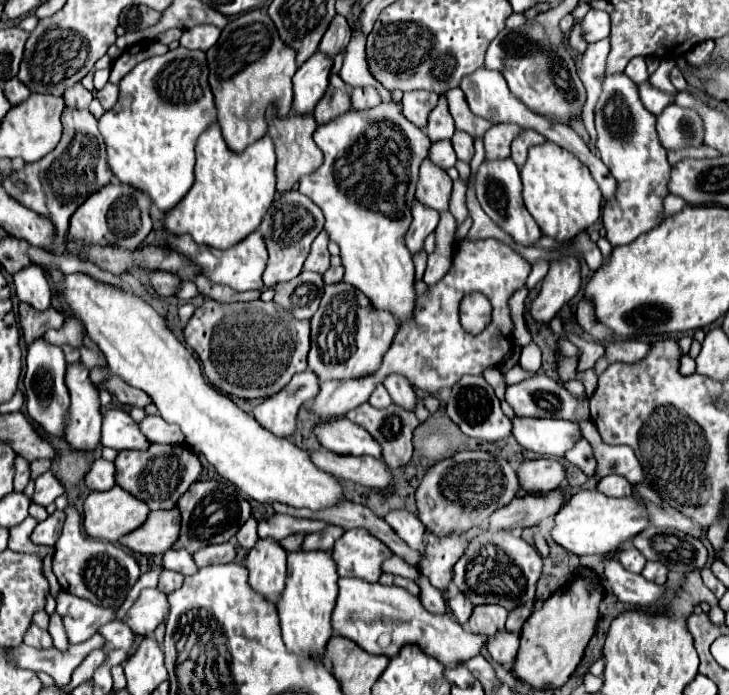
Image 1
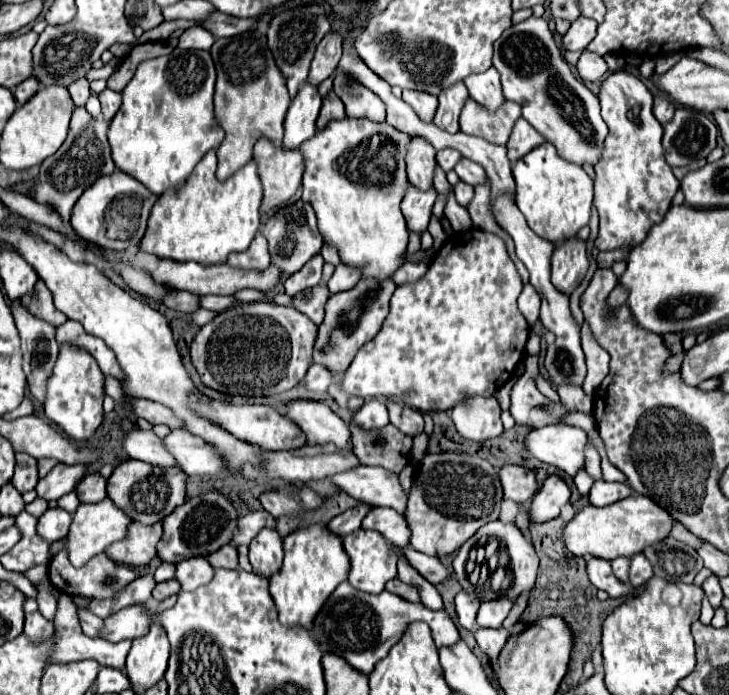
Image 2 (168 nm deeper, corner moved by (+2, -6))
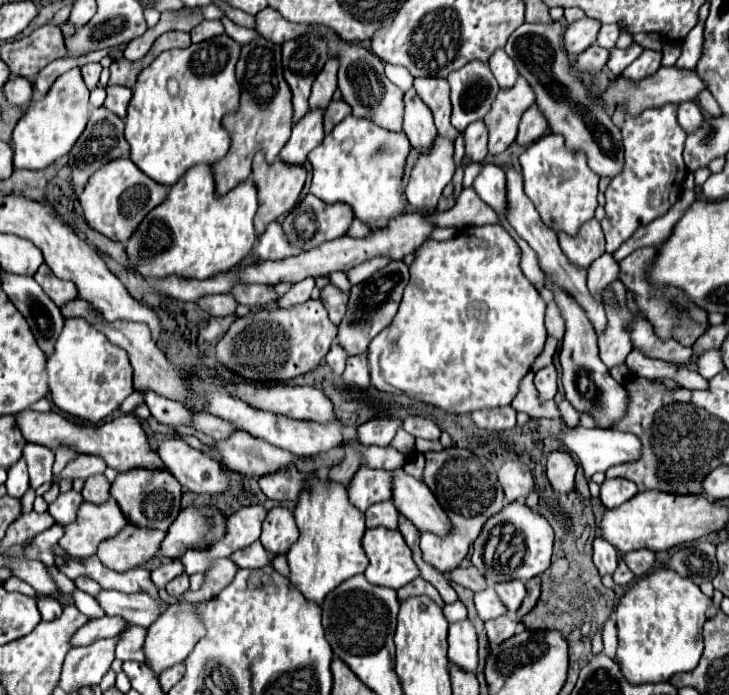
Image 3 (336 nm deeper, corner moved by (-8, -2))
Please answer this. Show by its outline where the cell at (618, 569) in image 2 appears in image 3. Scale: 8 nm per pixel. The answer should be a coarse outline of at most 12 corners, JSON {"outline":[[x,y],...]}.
{"outline":[[620,560],[614,582],[616,584],[630,584],[634,574],[630,574],[624,560]]}

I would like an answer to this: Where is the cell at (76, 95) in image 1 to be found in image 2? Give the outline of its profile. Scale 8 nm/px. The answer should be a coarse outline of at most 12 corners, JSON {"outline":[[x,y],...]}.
{"outline":[[86,78],[68,86],[74,106],[84,106],[90,96]]}

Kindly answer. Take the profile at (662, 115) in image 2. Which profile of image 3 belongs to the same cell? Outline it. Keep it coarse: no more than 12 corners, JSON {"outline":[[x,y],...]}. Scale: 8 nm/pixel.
{"outline":[[696,102],[678,104],[678,122],[688,134],[702,124]]}

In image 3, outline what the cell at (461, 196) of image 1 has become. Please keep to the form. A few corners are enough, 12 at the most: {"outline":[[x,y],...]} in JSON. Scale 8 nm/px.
{"outline":[[416,78],[414,88],[434,114],[438,134],[456,138],[450,124],[450,86]]}

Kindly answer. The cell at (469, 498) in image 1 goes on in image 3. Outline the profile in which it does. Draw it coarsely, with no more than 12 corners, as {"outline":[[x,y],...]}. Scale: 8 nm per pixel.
{"outline":[[426,452],[424,482],[454,530],[422,532],[422,558],[458,568],[484,522],[504,508],[486,458]]}

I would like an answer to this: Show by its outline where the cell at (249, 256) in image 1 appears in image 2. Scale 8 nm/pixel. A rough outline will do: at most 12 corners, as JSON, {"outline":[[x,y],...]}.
{"outline":[[256,234],[248,250],[228,256],[228,266],[264,270],[270,266],[268,242]]}

